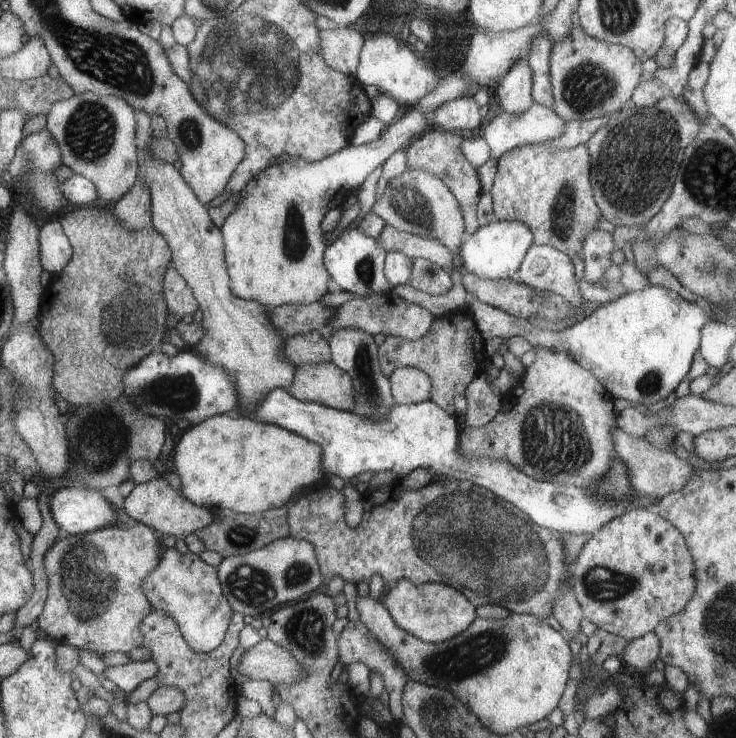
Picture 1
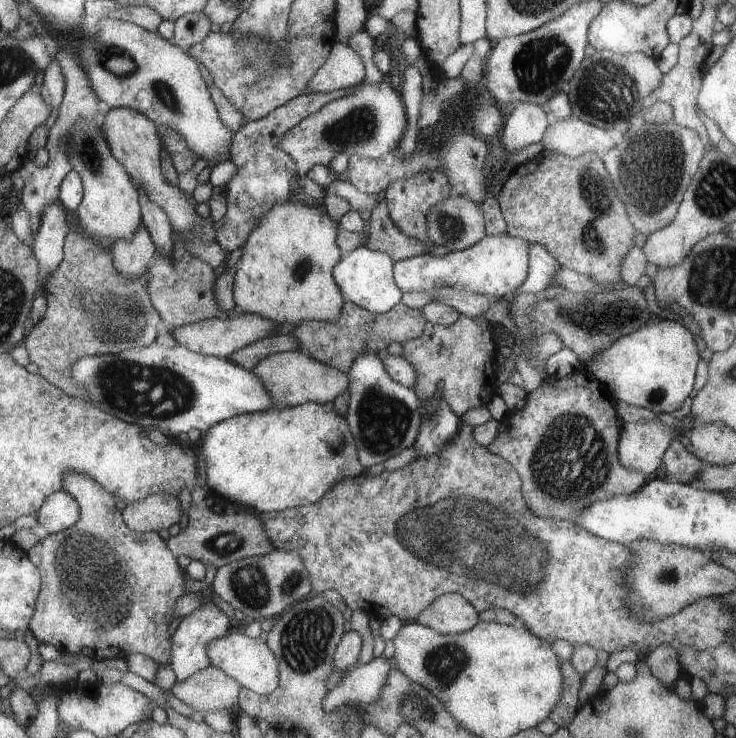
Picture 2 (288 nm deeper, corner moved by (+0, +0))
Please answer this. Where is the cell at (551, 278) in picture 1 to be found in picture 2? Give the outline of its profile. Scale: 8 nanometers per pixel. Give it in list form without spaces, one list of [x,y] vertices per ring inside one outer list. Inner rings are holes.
[[[529,244],[529,270],[527,278],[517,288],[517,294],[547,294],[557,270],[561,270],[561,266],[557,266],[553,256],[549,256],[539,244]]]

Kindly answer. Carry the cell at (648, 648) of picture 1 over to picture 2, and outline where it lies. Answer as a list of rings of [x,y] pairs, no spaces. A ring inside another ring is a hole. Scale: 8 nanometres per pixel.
[[[659,644],[657,648],[649,650],[641,658],[643,658],[645,666],[649,668],[651,676],[657,678],[663,684],[663,688],[671,690],[675,680],[677,680],[677,676],[681,674],[679,664],[677,664],[677,652],[667,644]]]

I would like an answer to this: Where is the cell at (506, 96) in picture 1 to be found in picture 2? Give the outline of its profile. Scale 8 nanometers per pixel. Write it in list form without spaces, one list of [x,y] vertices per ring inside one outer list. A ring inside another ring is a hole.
[[[513,102],[515,108],[507,116],[503,128],[501,128],[501,144],[503,148],[513,154],[525,146],[539,144],[543,138],[547,124],[547,116],[541,106],[537,104],[525,104],[525,102]]]

